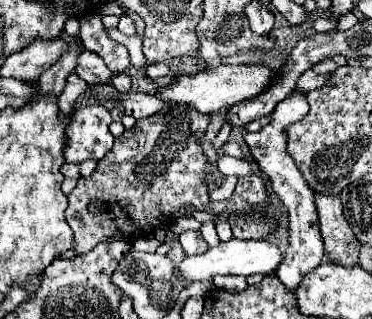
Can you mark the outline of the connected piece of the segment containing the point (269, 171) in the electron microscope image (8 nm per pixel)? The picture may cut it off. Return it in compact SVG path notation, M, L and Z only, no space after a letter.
M290 95L290 97L286 97L286 101L278 103L278 107L270 115L270 123L266 127L262 127L258 133L248 133L248 131L244 133L244 141L246 141L254 161L258 163L260 171L270 179L274 193L280 197L280 201L284 203L284 207L288 209L288 215L290 215L290 223L288 223L290 243L288 243L288 251L284 253L284 261L276 271L278 279L282 279L282 283L288 291L296 291L302 277L306 273L310 273L312 269L316 269L324 257L322 255L324 243L322 243L318 213L316 213L316 205L314 205L314 193L310 191L310 187L306 187L306 181L302 179L302 175L298 175L298 167L296 167L294 159L290 159L290 155L286 151L284 129L290 123L294 123L296 119L302 119L306 115L308 115L306 95Z

